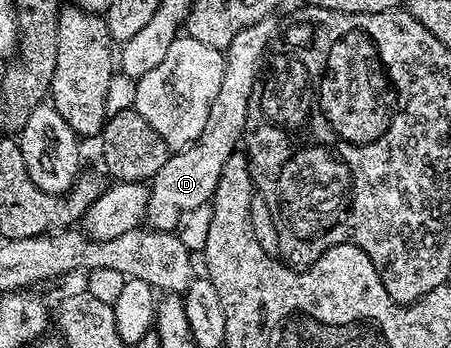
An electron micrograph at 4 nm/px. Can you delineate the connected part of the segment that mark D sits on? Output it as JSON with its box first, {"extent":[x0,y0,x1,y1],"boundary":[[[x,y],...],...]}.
{"extent":[147,20,277,231],"boundary":[[[275,20],[259,21],[234,35],[234,43],[224,53],[224,74],[222,75],[222,87],[218,87],[218,96],[214,98],[214,107],[210,107],[210,119],[206,119],[206,127],[202,135],[194,144],[187,145],[185,149],[177,149],[166,159],[162,171],[154,175],[148,190],[148,215],[147,224],[153,229],[165,231],[179,230],[188,213],[198,207],[209,204],[218,187],[218,179],[222,179],[222,169],[226,167],[226,159],[230,159],[232,153],[241,148],[244,140],[244,128],[246,127],[246,115],[250,111],[250,99],[256,90],[256,82],[264,68],[266,54],[277,36]]]}

